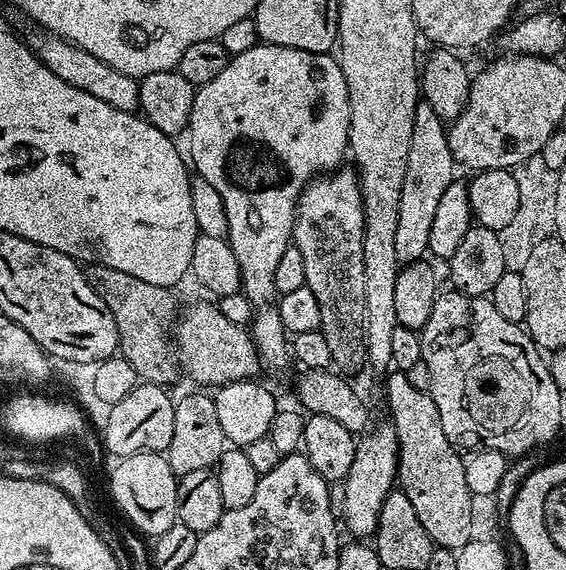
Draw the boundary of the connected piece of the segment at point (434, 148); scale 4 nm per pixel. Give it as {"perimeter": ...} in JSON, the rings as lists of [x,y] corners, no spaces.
{"perimeter":[[[423,101],[417,105],[414,115],[414,131],[410,135],[410,155],[406,159],[406,179],[402,183],[398,203],[398,231],[394,231],[394,251],[402,263],[419,261],[428,253],[430,226],[446,187],[454,179],[454,162],[448,146],[445,122]]]}

